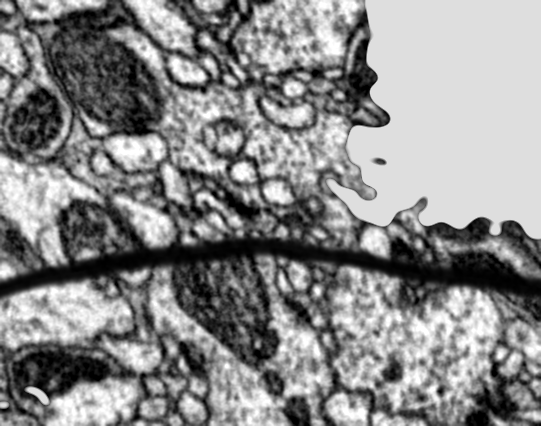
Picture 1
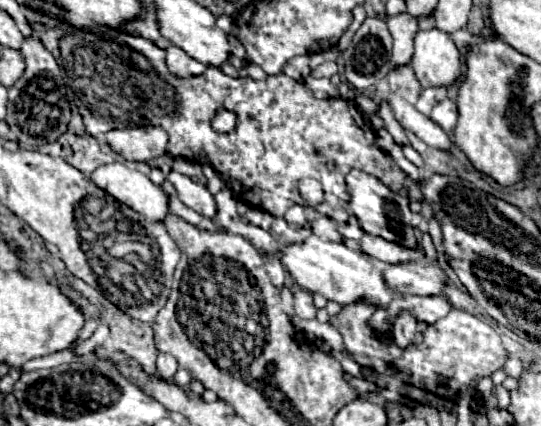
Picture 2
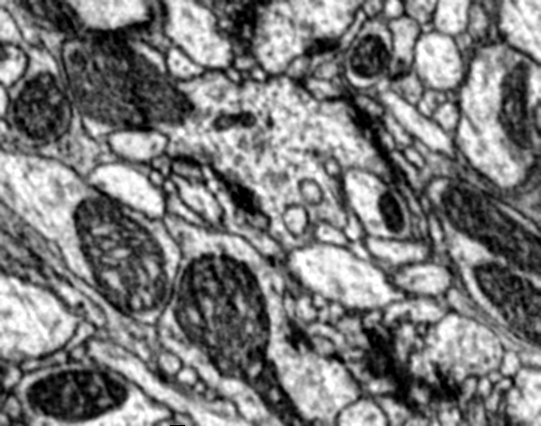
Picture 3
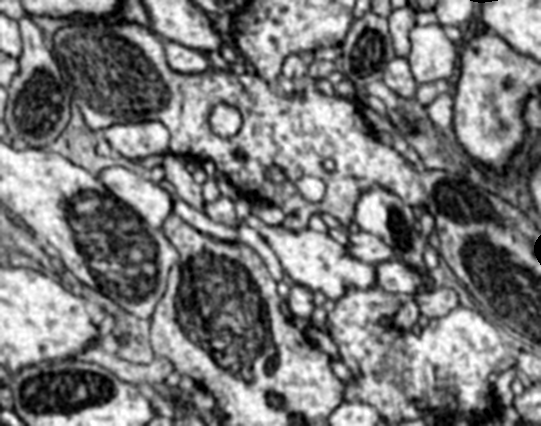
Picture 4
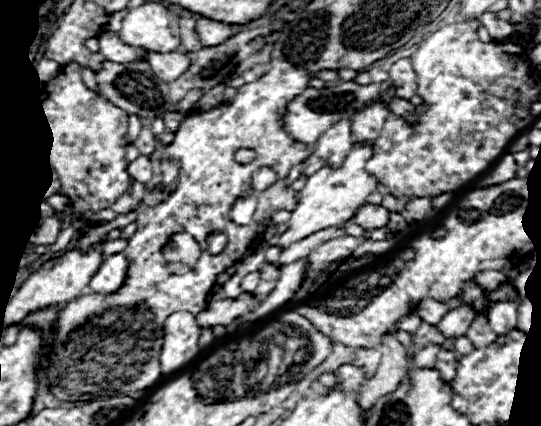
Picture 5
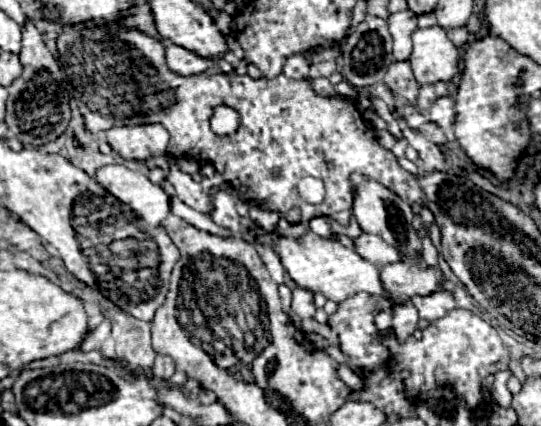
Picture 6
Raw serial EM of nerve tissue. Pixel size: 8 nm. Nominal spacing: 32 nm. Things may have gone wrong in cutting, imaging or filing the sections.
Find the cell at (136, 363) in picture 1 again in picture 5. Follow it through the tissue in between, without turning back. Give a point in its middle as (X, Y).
(394, 365)

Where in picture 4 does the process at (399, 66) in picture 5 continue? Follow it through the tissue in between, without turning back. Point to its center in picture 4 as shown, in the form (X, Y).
(438, 303)

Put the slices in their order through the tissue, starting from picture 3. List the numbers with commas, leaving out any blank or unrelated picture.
3, 2, 6, 4, 5, 1

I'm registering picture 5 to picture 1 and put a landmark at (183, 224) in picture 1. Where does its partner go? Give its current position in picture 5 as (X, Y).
(251, 312)

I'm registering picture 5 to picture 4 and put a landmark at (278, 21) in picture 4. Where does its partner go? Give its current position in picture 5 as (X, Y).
(93, 174)

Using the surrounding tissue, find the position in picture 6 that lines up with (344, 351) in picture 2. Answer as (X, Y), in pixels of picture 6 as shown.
(344, 351)

